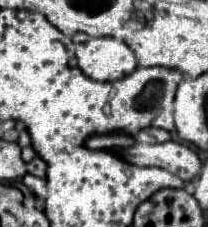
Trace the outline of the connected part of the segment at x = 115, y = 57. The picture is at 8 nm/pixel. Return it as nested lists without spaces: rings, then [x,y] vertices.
[[[109,36],[77,44],[77,60],[83,74],[99,82],[125,78],[137,68],[133,50]]]

